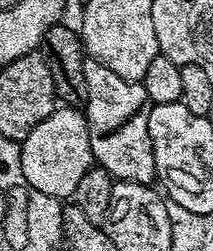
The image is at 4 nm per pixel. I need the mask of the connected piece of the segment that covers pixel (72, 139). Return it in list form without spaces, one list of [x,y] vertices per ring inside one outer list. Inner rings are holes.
[[[56,107],[51,117],[33,127],[30,137],[21,142],[19,154],[21,171],[33,188],[50,197],[70,198],[81,183],[81,175],[93,168],[86,116],[75,107]]]

